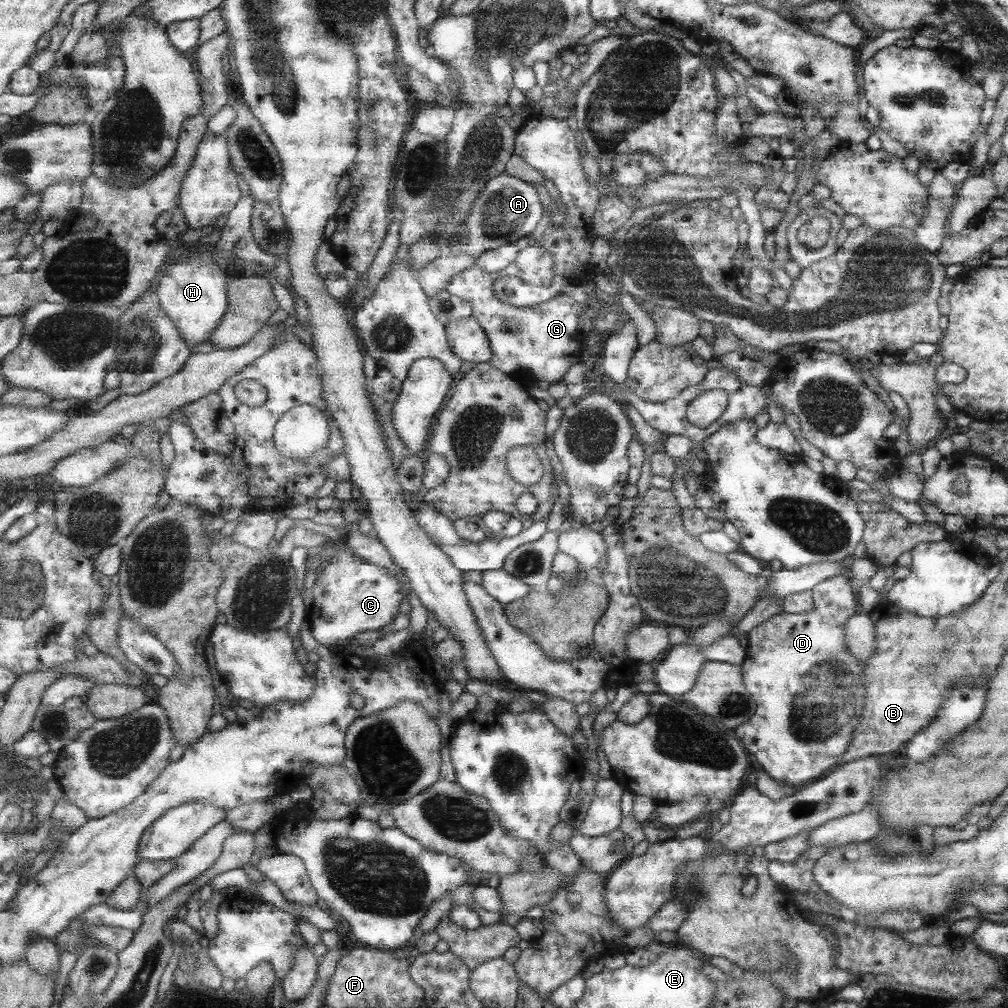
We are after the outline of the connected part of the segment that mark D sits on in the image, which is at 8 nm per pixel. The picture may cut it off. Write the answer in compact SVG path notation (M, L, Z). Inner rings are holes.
M845 572L830 576L825 580L821 580L811 589L813 609L807 613L786 613L779 611L767 620L764 620L759 626L752 628L746 633L747 645L745 649L745 658L740 664L741 682L754 700L755 708L753 714L748 720L739 724L733 729L737 737L740 737L741 744L744 744L745 750L753 756L755 765L761 769L769 778L772 778L779 785L802 786L819 779L829 770L835 767L837 757L844 751L848 745L851 731L855 728L858 716L861 714L862 704L864 701L865 689L861 684L861 663L855 658L849 649L845 647L845 636L843 636L842 626L849 616L853 616L857 608L857 597L854 590L850 587L849 579Z

